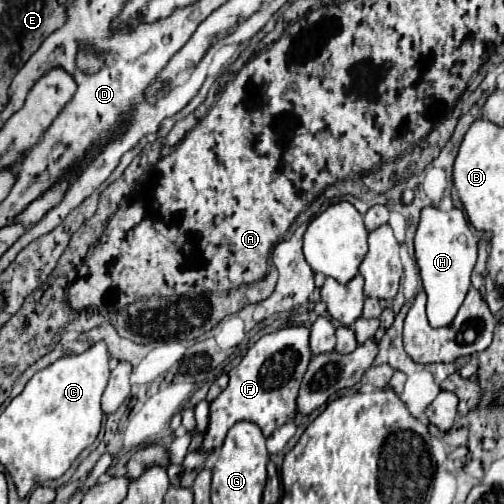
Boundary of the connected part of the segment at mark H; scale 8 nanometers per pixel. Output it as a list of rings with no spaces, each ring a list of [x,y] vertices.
[[[435,206],[421,210],[417,234],[415,234],[415,260],[427,292],[427,318],[433,328],[453,322],[463,298],[471,286],[471,270],[477,260],[477,234],[469,228],[463,212],[451,208],[443,212]]]

